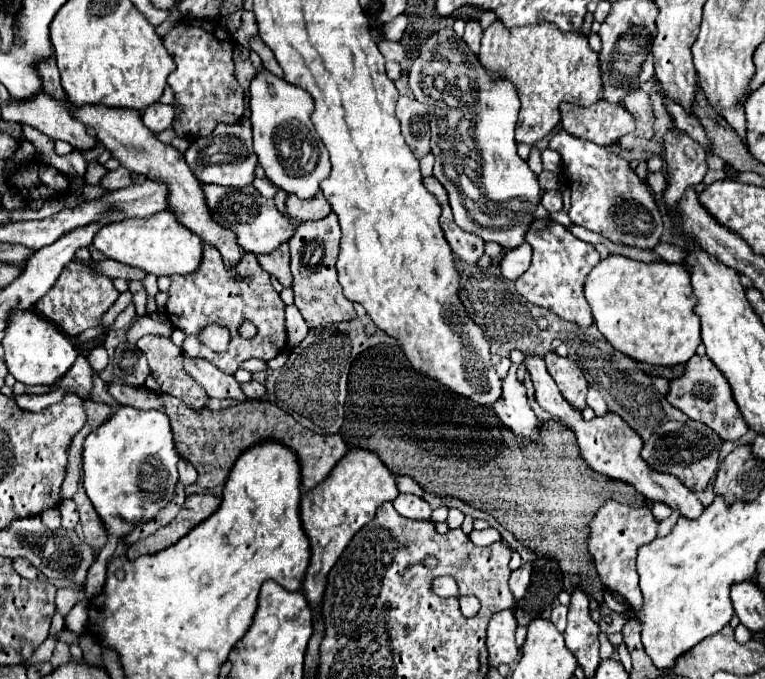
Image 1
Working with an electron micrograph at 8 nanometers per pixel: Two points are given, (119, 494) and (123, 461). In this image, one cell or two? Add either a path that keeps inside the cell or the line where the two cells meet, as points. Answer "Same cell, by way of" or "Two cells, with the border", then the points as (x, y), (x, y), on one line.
Same cell, by way of (125, 478)

